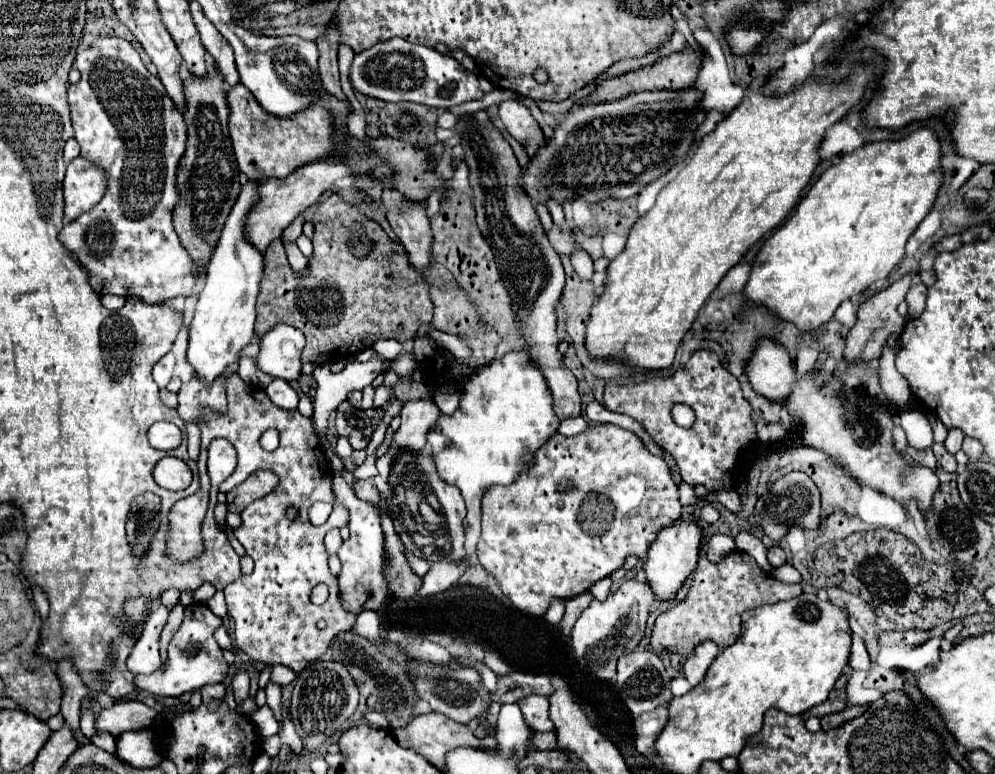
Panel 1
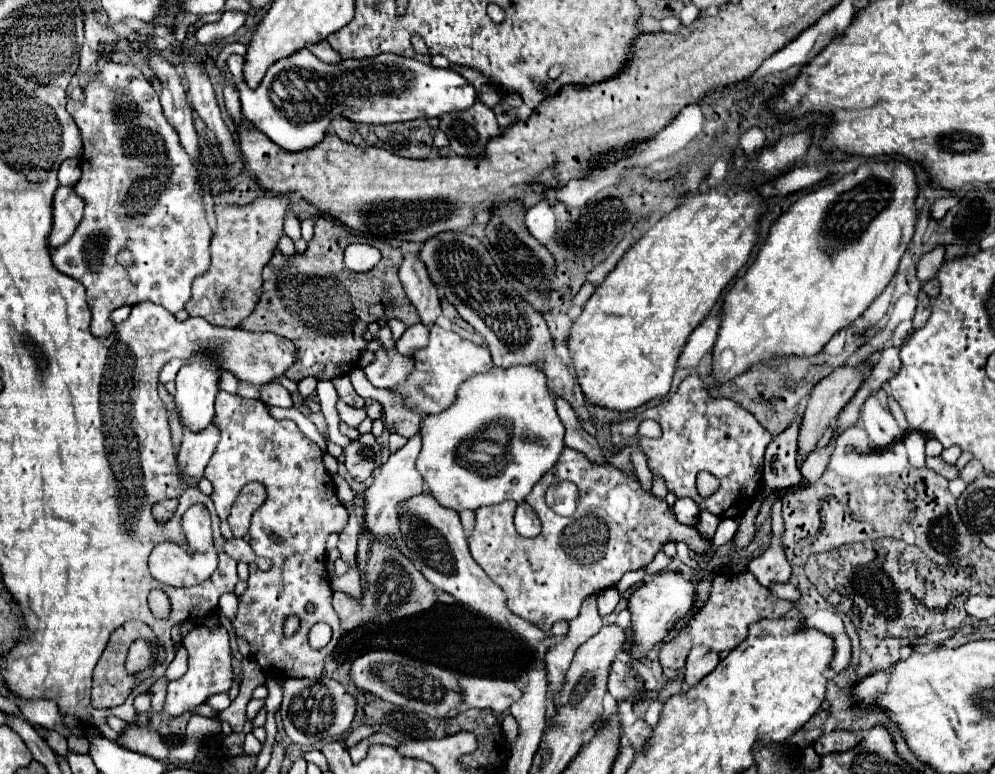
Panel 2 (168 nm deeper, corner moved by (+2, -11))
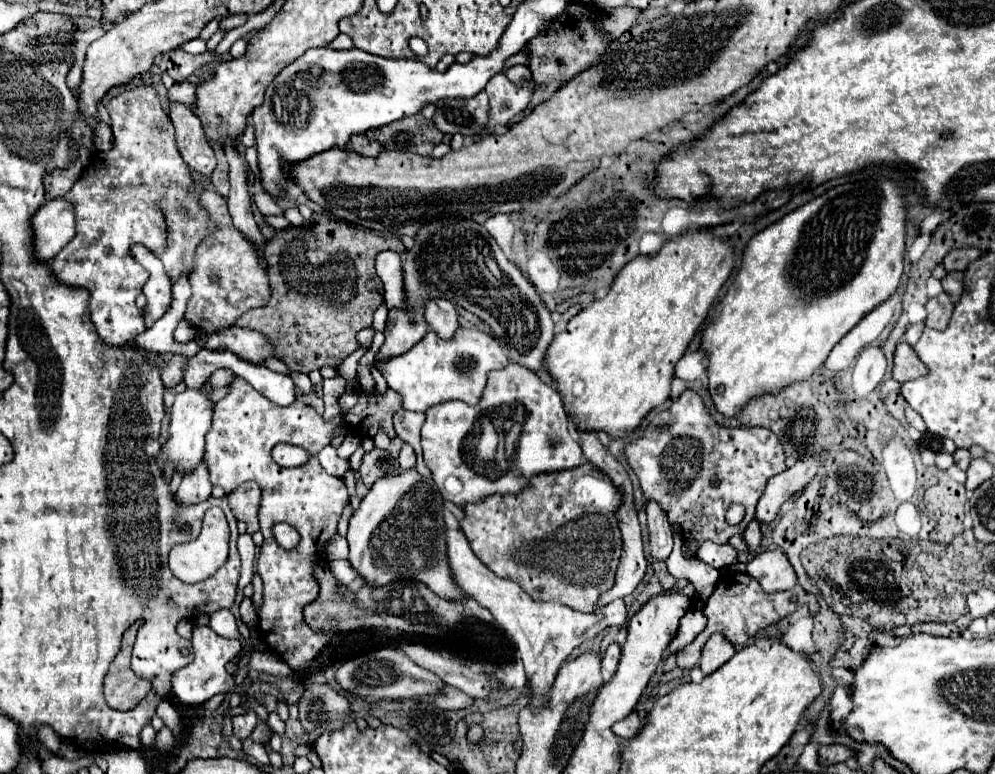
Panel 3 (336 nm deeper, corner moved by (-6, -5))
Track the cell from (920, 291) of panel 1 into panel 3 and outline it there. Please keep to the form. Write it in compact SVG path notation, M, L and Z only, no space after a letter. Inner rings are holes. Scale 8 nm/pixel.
M941 292L937 298L931 298L925 304L925 308L927 308L927 322L925 324L929 328L943 330L949 324L949 320L951 320L951 314L953 314L955 304L953 304L951 296L947 296L945 292Z

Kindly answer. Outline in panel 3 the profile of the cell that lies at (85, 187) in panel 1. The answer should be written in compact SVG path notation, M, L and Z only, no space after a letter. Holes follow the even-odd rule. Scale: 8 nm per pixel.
M65 198L45 202L31 218L33 252L39 262L49 262L73 236L75 214Z

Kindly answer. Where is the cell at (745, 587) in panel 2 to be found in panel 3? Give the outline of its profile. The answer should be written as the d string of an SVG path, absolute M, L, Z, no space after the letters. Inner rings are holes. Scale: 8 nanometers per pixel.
M725 570L719 578L719 584L715 588L715 592L709 596L709 600L703 606L705 618L707 618L707 626L705 630L685 648L681 648L677 652L677 666L679 668L693 668L699 664L701 658L701 650L703 644L709 640L711 634L719 632L723 636L727 636L727 640L733 646L745 646L759 630L777 624L781 618L785 618L787 614L795 612L799 606L803 606L807 602L805 598L805 590L801 586L795 586L791 590L785 592L775 592L775 594L767 594L763 592L763 588L759 586L759 582L755 582L749 574L741 572L741 570Z

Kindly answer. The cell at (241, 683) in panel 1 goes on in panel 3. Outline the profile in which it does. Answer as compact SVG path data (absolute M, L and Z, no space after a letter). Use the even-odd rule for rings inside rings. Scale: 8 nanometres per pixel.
M249 710L249 712L241 714L241 716L235 716L235 718L233 718L233 734L235 734L239 740L245 740L245 738L251 736L251 732L253 732L255 726L257 726L257 722L259 722L259 718L257 718L257 714L255 714L253 710Z

